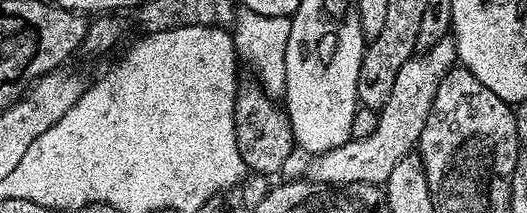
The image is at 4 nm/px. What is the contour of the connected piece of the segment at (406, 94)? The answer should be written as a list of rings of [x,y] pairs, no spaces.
[[[451,38],[434,42],[430,50],[414,54],[398,70],[394,90],[386,106],[379,109],[380,121],[374,134],[366,139],[348,140],[341,147],[315,155],[306,172],[307,177],[317,184],[378,184],[390,178],[390,170],[407,152],[419,145],[422,126],[430,114],[434,94],[449,68],[457,63],[456,43]]]

